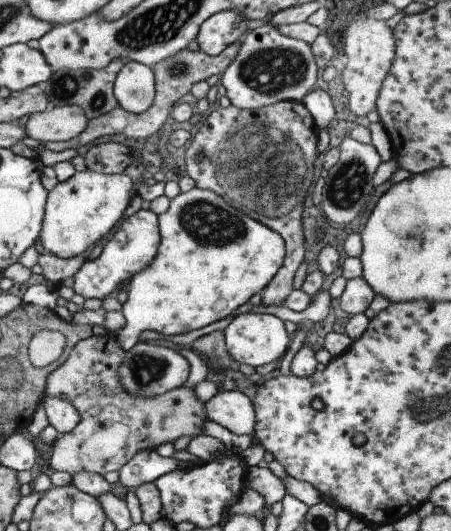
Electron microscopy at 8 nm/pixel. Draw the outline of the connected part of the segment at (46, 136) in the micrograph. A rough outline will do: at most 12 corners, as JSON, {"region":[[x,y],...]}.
{"region":[[78,106],[29,116],[24,135],[39,144],[65,142],[85,130]]}

